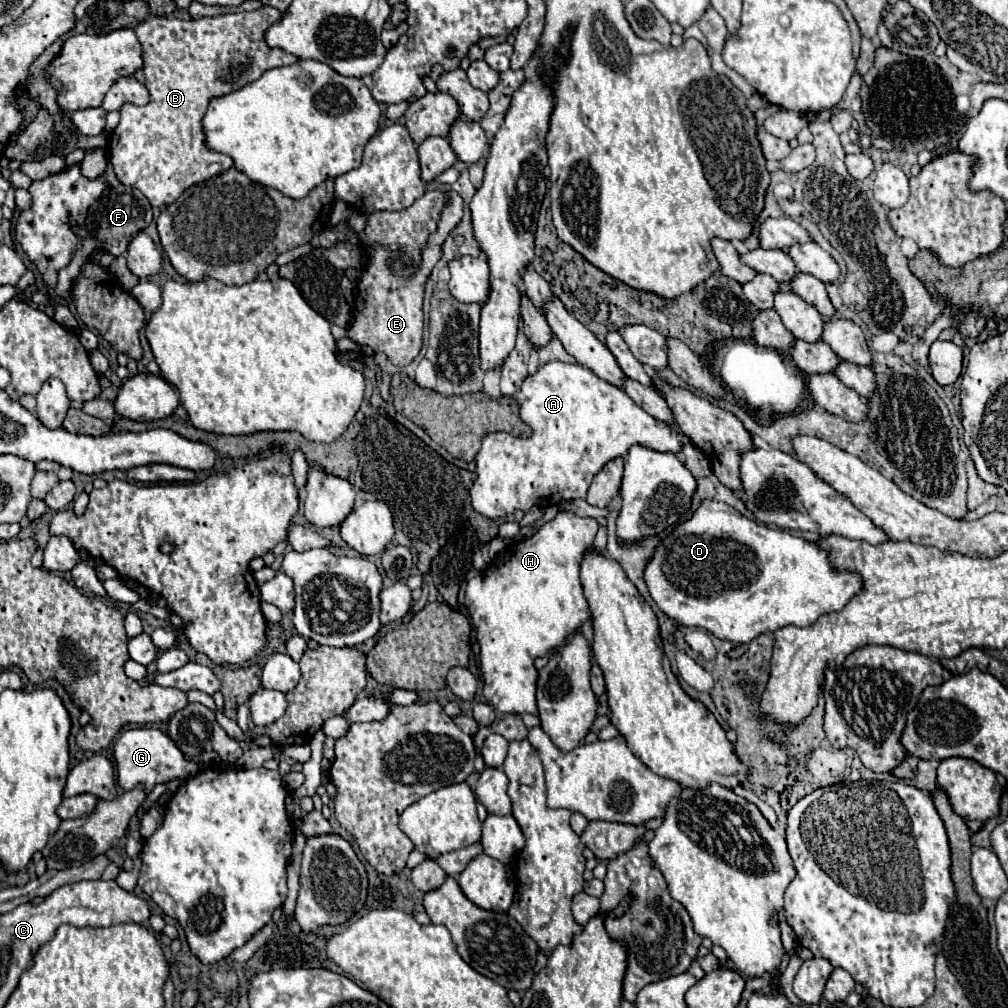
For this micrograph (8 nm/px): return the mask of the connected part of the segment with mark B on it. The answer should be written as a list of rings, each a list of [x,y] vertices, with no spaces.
[[[263,6],[253,12],[201,20],[151,16],[137,24],[135,34],[143,48],[145,88],[151,100],[145,106],[127,102],[119,108],[121,122],[109,142],[109,162],[123,184],[139,188],[151,206],[161,208],[173,204],[189,186],[233,166],[227,154],[211,152],[205,146],[201,120],[211,96],[223,96],[257,80],[265,70],[297,62],[297,56],[265,44],[265,30],[279,16],[277,8]]]

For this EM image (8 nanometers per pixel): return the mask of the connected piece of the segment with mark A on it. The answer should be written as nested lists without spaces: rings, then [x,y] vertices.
[[[549,362],[541,366],[531,378],[527,378],[517,394],[517,402],[521,406],[521,418],[533,428],[533,436],[517,438],[511,434],[495,434],[485,436],[477,462],[477,480],[473,482],[469,494],[473,508],[487,518],[505,518],[515,510],[527,512],[531,506],[545,508],[547,504],[559,504],[561,500],[585,498],[587,488],[593,476],[613,458],[625,456],[633,444],[641,444],[645,448],[657,452],[673,452],[677,454],[689,440],[679,428],[669,426],[651,414],[647,414],[641,406],[637,406],[621,388],[601,380],[589,368],[581,364],[565,364],[565,362]]]

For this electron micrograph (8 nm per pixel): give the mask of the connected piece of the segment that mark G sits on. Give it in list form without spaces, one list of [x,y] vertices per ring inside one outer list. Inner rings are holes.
[[[133,728],[123,732],[113,746],[113,756],[117,762],[117,784],[121,790],[133,790],[141,786],[149,794],[159,782],[167,782],[171,778],[185,780],[199,770],[195,762],[185,760],[183,752],[165,732],[155,728]]]

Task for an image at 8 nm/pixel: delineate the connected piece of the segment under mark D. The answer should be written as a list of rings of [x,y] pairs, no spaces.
[[[705,500],[691,520],[679,524],[675,532],[659,544],[651,564],[645,568],[645,582],[653,600],[669,618],[681,626],[705,628],[713,636],[735,644],[751,642],[763,632],[775,632],[789,624],[811,626],[819,616],[843,610],[863,588],[863,580],[857,572],[837,570],[829,562],[827,550],[819,548],[815,542],[749,520],[735,508],[715,500]]]

